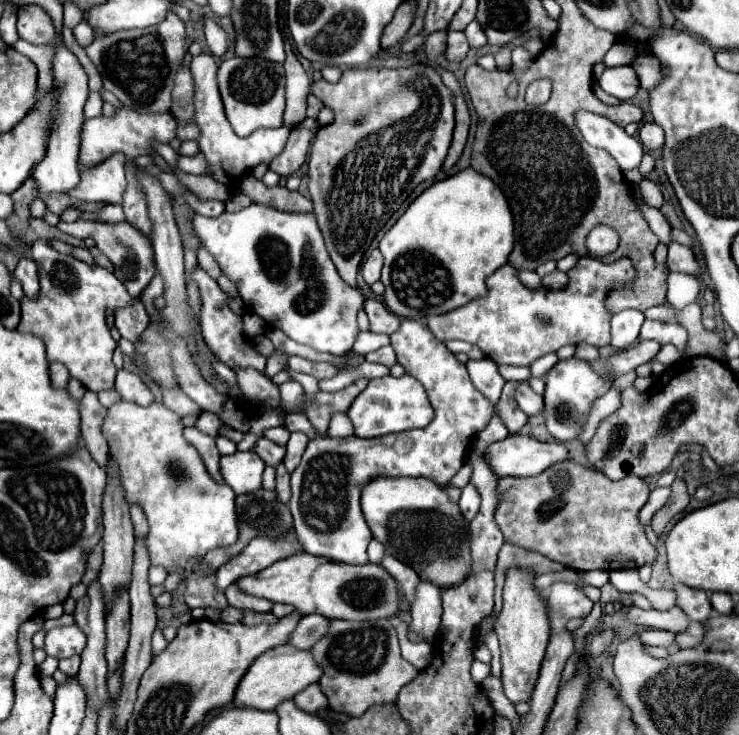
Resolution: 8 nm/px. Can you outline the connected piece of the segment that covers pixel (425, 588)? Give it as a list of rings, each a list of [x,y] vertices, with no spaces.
[[[422,581],[416,589],[410,631],[430,643],[440,629],[440,615],[442,615],[440,589],[434,583]]]

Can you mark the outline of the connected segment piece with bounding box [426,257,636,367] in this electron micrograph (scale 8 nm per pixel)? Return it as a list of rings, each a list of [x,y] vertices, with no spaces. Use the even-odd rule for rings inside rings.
[[[588,257],[578,259],[578,265],[568,271],[570,283],[566,289],[528,289],[518,281],[518,273],[512,265],[500,267],[486,281],[488,293],[472,299],[468,305],[450,311],[448,315],[426,317],[426,323],[438,341],[460,339],[474,343],[482,353],[498,365],[528,367],[532,361],[554,353],[564,345],[590,343],[604,347],[610,343],[610,313],[604,307],[606,293],[618,281],[632,281],[634,267],[630,259],[616,263],[590,261]]]

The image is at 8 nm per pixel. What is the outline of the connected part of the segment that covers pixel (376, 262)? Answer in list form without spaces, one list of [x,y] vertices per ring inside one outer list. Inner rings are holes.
[[[374,249],[362,263],[362,277],[368,285],[372,285],[380,279],[380,271],[382,271],[382,255],[378,249]]]

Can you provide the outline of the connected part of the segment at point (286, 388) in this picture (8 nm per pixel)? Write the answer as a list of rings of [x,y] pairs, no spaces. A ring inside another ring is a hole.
[[[290,379],[290,381],[286,381],[286,383],[280,385],[280,395],[284,399],[284,407],[286,407],[288,413],[292,413],[292,411],[298,409],[302,393],[304,393],[304,389],[302,389],[302,385],[298,381]]]

